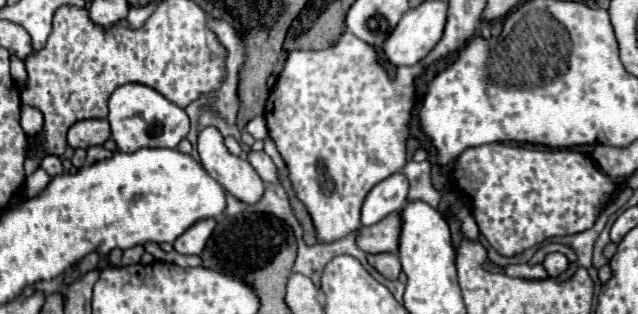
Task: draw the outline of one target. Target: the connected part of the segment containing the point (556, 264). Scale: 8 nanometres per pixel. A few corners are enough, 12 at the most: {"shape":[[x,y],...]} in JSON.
{"shape":[[552,252],[544,260],[548,276],[568,270],[568,258]]}

